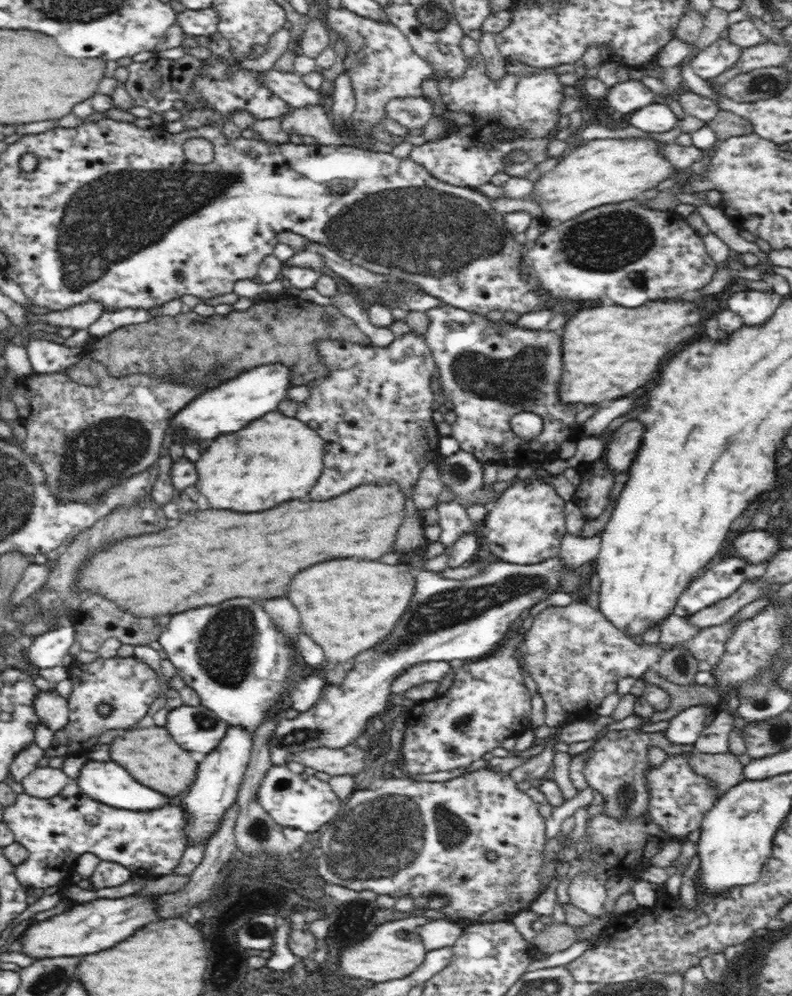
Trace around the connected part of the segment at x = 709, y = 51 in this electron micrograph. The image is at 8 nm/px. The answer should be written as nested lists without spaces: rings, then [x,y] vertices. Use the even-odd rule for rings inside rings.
[[[720,39],[692,58],[689,65],[700,78],[708,81],[733,67],[742,56],[742,50],[729,39]]]

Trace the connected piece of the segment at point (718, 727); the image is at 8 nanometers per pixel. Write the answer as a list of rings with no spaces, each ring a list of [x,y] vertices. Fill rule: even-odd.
[[[718,710],[710,725],[702,730],[700,738],[694,745],[694,750],[704,754],[728,753],[729,734],[733,726],[733,717],[727,712]]]

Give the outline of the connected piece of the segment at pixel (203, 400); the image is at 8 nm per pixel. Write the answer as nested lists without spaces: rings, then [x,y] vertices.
[[[272,363],[251,368],[248,372],[242,372],[226,383],[218,385],[218,388],[206,389],[202,396],[188,402],[182,412],[178,412],[175,418],[172,418],[170,427],[174,442],[182,445],[184,442],[194,440],[194,438],[198,440],[196,434],[200,434],[200,438],[212,440],[220,434],[236,432],[236,430],[244,428],[248,422],[258,420],[264,414],[278,410],[278,404],[286,398],[290,384],[292,384],[290,382],[290,368],[286,368],[286,364],[283,363]]]

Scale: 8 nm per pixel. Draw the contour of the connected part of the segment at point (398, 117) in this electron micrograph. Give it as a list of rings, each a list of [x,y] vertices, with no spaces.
[[[420,96],[416,100],[393,98],[387,101],[385,114],[414,133],[420,132],[432,118],[434,106],[426,96]]]

